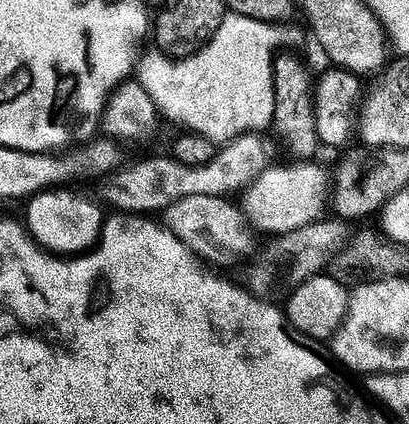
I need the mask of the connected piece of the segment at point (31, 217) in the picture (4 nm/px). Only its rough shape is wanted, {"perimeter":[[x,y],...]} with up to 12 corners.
{"perimeter":[[69,188],[30,198],[24,224],[63,257],[101,240],[106,210]]}

